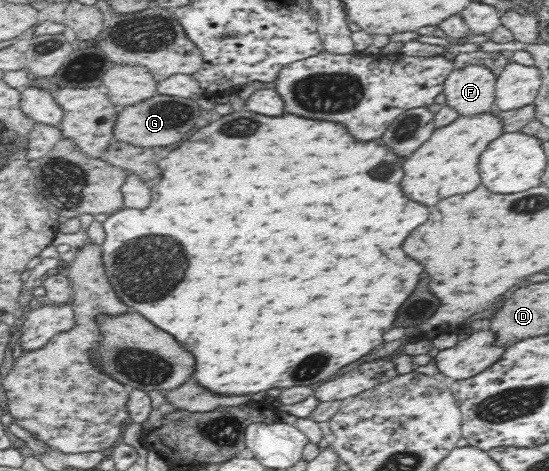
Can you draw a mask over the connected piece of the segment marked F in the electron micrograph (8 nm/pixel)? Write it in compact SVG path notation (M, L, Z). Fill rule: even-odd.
M484 65L452 70L443 84L445 102L460 116L492 113L495 109L496 77Z

